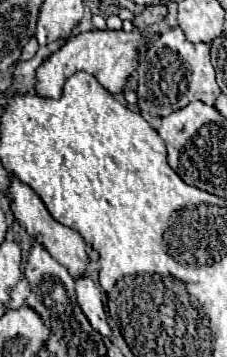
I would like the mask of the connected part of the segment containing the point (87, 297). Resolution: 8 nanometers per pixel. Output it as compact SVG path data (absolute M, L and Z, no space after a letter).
M79 278L75 284L77 284L77 302L79 302L83 314L87 316L87 320L91 322L91 326L101 336L111 336L113 332L107 324L107 314L105 314L99 286L91 278Z

